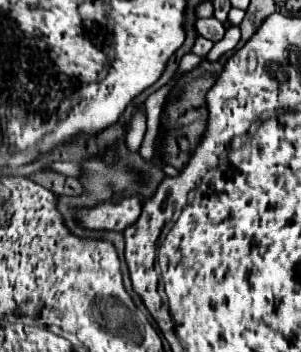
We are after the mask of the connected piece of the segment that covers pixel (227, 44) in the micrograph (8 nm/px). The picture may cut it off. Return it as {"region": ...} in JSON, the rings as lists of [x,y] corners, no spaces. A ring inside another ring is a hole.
{"region":[[[234,26],[227,29],[223,39],[214,44],[213,48],[206,55],[206,59],[210,62],[217,61],[223,55],[223,53],[234,49],[240,39],[241,31],[239,27]]]}

